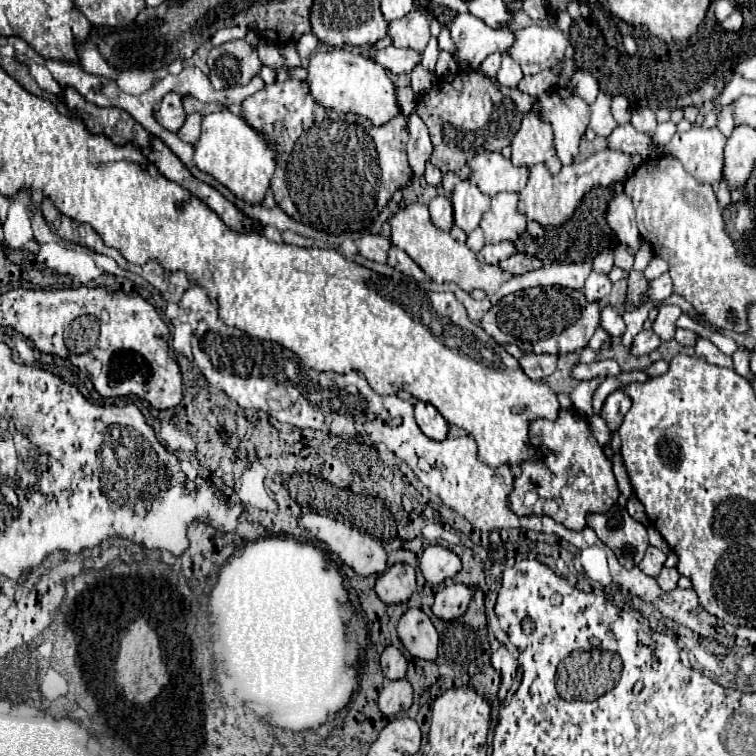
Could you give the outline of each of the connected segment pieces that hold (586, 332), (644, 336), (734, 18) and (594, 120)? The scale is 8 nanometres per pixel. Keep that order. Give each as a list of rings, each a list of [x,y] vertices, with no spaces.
[[[547,286],[547,288],[529,288],[515,294],[505,296],[501,302],[497,302],[481,320],[481,328],[495,338],[499,344],[515,344],[525,354],[571,354],[579,352],[589,346],[589,340],[593,332],[599,328],[599,314],[601,304],[599,302],[587,302],[583,298],[581,290],[569,290],[561,286]]]
[[[641,330],[631,346],[631,354],[635,356],[641,356],[641,354],[649,354],[653,350],[657,350],[661,344],[659,336],[653,332],[653,330]]]
[[[735,10],[727,20],[721,22],[721,26],[725,28],[726,31],[739,31],[742,29],[744,23],[743,16],[739,10]]]
[[[601,92],[597,96],[597,100],[591,104],[591,122],[589,128],[597,134],[597,136],[609,136],[613,132],[613,128],[617,126],[613,114],[611,114],[611,96]]]

